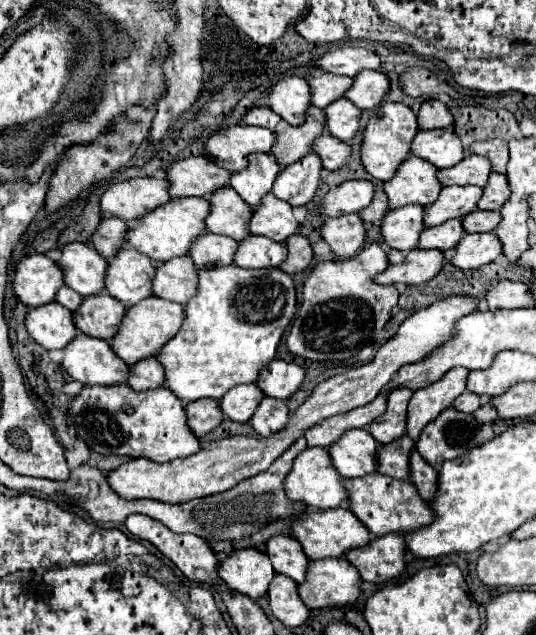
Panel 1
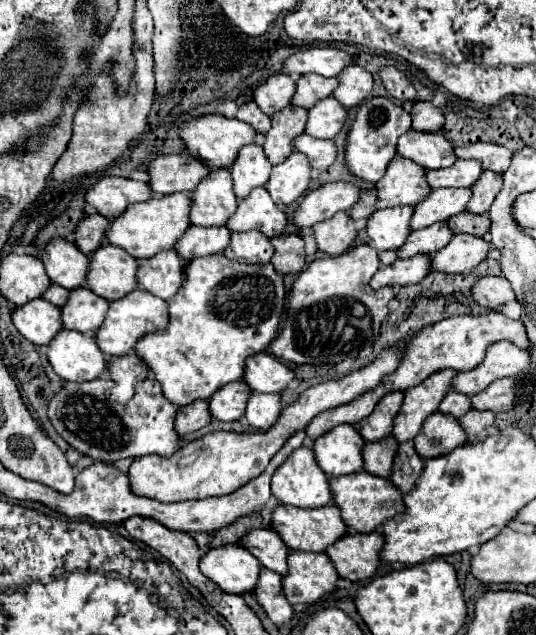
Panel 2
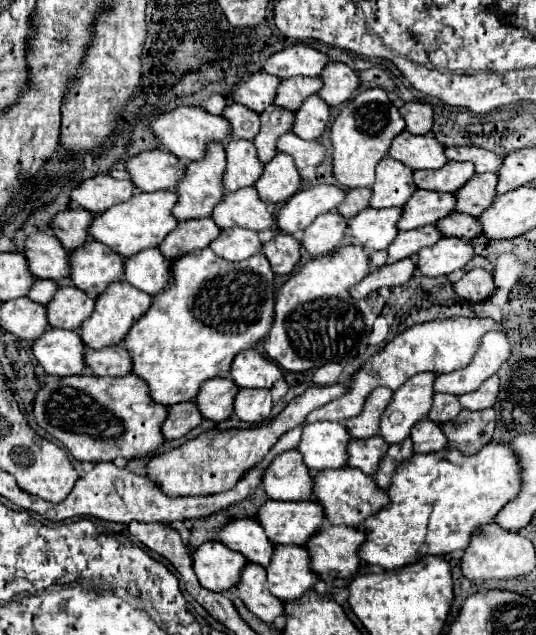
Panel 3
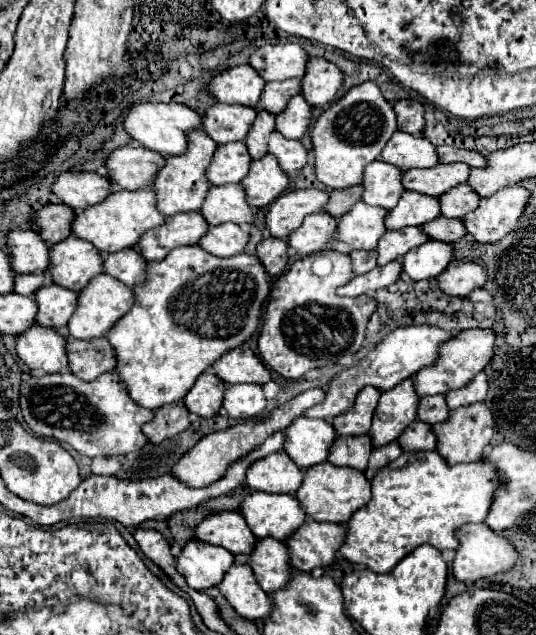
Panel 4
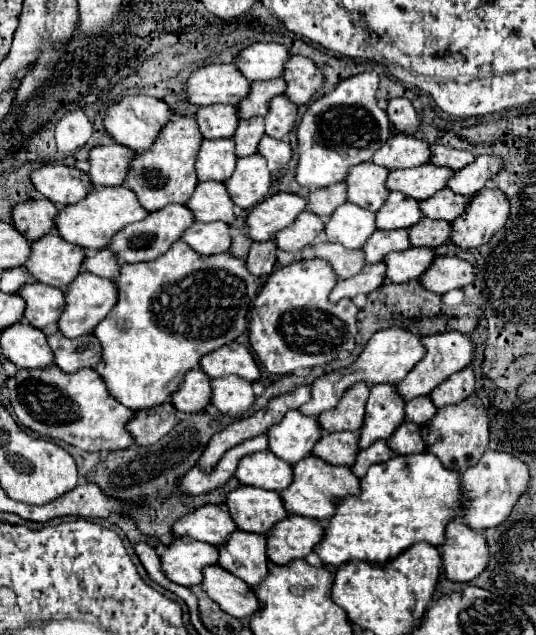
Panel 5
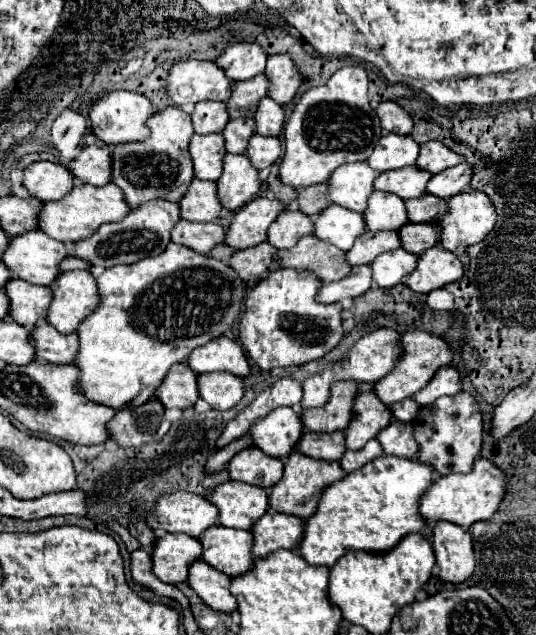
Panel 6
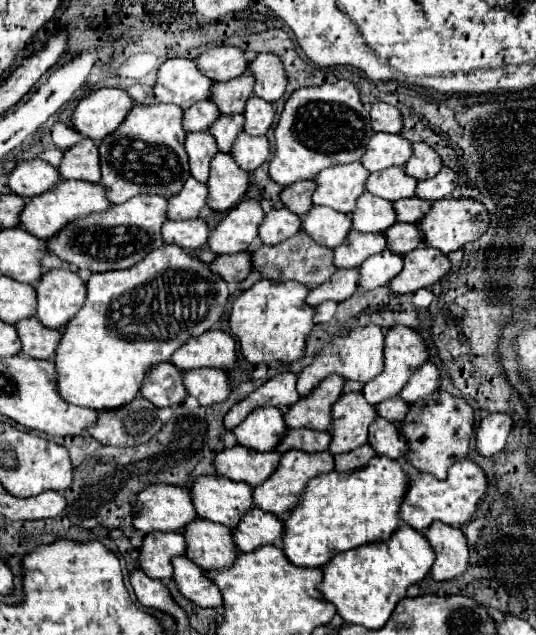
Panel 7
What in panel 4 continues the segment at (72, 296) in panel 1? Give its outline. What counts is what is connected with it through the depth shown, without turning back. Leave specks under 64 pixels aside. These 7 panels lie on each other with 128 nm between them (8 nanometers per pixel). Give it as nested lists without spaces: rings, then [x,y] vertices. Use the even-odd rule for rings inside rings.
[[[34,272],[34,274],[16,274],[16,286],[14,292],[20,296],[34,296],[34,292],[44,284],[44,274]]]

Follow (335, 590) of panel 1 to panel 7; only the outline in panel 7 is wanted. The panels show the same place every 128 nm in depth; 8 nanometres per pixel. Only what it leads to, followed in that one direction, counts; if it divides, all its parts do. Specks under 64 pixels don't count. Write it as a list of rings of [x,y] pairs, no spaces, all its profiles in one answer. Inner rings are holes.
[[[196,518],[184,526],[182,534],[186,538],[184,556],[204,570],[228,568],[238,554],[228,526]]]

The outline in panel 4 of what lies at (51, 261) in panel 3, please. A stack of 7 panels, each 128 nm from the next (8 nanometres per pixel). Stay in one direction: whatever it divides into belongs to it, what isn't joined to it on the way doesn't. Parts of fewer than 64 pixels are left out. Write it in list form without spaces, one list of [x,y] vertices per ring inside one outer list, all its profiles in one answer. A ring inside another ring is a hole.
[[[10,228],[6,232],[6,248],[16,274],[46,272],[50,258],[48,244],[32,228]]]

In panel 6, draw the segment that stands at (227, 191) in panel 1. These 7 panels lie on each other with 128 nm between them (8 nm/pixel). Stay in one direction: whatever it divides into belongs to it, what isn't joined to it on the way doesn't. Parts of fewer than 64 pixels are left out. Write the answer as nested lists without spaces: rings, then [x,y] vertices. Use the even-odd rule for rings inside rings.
[[[168,106],[150,116],[148,128],[150,136],[146,140],[112,146],[112,182],[122,188],[124,200],[132,208],[158,198],[178,202],[194,178],[192,160],[188,154],[188,144],[194,134],[190,116],[178,106]]]

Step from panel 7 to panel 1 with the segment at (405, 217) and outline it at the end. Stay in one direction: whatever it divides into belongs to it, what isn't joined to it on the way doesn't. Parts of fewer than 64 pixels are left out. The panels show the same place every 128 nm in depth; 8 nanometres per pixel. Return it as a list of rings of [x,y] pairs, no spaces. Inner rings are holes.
[[[490,172],[488,176],[488,184],[484,186],[484,194],[478,200],[478,208],[480,210],[500,210],[500,206],[508,200],[508,180],[504,174],[496,174]]]

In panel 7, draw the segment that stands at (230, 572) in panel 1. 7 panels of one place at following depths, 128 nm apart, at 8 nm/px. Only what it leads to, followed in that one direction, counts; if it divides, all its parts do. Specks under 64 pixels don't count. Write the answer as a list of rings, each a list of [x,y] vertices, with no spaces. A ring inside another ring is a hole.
[[[150,532],[144,536],[144,542],[140,546],[140,556],[138,556],[138,566],[144,570],[146,576],[156,578],[156,580],[170,580],[172,576],[172,564],[170,560],[174,556],[180,556],[184,552],[184,536],[180,532]]]

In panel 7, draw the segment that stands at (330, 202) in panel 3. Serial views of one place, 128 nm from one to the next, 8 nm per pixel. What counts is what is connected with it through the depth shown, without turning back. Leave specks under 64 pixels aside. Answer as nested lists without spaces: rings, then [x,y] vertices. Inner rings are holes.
[[[240,200],[212,230],[208,248],[214,254],[236,254],[248,250],[256,236],[258,226],[264,218],[264,210],[258,200]]]

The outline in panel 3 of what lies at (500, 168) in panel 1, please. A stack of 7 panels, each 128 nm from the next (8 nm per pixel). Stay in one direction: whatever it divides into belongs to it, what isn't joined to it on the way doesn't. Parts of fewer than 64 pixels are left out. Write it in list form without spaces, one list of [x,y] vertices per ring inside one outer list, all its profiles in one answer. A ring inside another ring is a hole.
[[[462,146],[462,148],[444,148],[444,154],[448,160],[458,160],[458,162],[472,162],[476,166],[478,174],[484,172],[498,172],[502,158],[496,156],[490,150],[484,148],[474,148],[474,146]]]

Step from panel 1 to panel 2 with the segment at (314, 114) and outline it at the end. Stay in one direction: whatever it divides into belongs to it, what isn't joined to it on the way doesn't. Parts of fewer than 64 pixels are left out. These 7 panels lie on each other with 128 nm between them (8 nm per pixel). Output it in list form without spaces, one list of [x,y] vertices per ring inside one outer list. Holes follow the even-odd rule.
[[[288,106],[284,112],[274,112],[270,116],[272,128],[264,134],[264,154],[270,164],[280,164],[292,152],[292,140],[304,132],[308,110]]]

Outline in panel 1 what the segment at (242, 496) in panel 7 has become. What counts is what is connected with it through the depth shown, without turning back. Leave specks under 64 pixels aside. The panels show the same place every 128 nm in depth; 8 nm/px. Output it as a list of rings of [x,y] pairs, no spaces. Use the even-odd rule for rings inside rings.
[[[308,508],[300,516],[296,516],[294,524],[290,526],[292,538],[296,538],[304,554],[310,560],[322,560],[322,558],[342,558],[346,550],[350,548],[362,548],[370,542],[370,532],[364,528],[364,524],[352,516],[348,508],[332,508],[332,510],[312,510]]]

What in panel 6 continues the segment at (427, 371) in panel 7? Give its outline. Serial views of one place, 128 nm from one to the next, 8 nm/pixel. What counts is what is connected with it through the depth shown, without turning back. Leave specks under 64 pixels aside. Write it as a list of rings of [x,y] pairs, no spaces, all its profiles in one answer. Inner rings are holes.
[[[444,366],[440,368],[440,372],[436,376],[432,376],[432,380],[426,384],[426,388],[422,388],[416,396],[412,396],[418,404],[428,406],[434,400],[438,400],[440,396],[454,396],[460,392],[460,374],[456,368],[452,366]]]

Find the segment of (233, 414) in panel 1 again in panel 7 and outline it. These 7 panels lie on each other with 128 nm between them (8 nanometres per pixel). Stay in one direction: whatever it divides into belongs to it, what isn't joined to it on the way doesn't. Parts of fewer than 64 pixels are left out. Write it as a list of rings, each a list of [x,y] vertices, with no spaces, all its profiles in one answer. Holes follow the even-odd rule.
[[[170,362],[156,364],[156,368],[148,372],[148,380],[140,386],[140,394],[156,408],[182,404],[186,398],[186,390],[182,384],[180,370]]]

